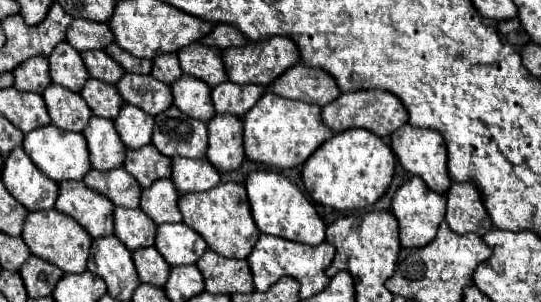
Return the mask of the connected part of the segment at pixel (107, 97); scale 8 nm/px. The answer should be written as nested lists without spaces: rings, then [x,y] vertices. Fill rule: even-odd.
[[[89,79],[81,91],[81,97],[87,101],[93,115],[105,119],[115,119],[123,105],[123,97],[119,95],[117,87],[99,79]]]

